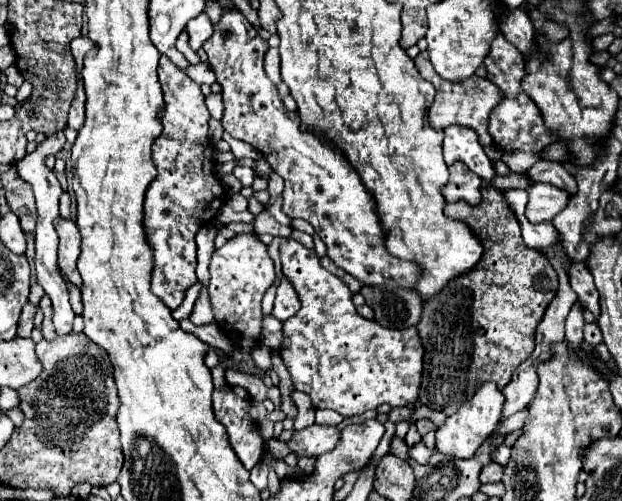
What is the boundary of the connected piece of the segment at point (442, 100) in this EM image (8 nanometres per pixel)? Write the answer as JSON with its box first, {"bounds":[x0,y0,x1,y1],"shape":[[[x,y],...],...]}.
{"bounds":[415,51,501,147],"shape":[[[421,51],[415,57],[415,65],[417,65],[421,77],[425,81],[429,81],[435,87],[435,91],[437,91],[435,93],[435,101],[429,107],[429,125],[435,127],[435,129],[445,129],[449,125],[469,127],[469,129],[473,129],[479,135],[479,143],[483,147],[489,147],[493,143],[493,139],[489,137],[489,131],[487,131],[489,113],[501,101],[501,89],[497,89],[497,85],[493,85],[489,79],[483,79],[483,77],[477,77],[477,75],[467,77],[463,81],[445,81],[445,79],[441,79],[435,73],[435,69],[433,69],[427,51]]]}

